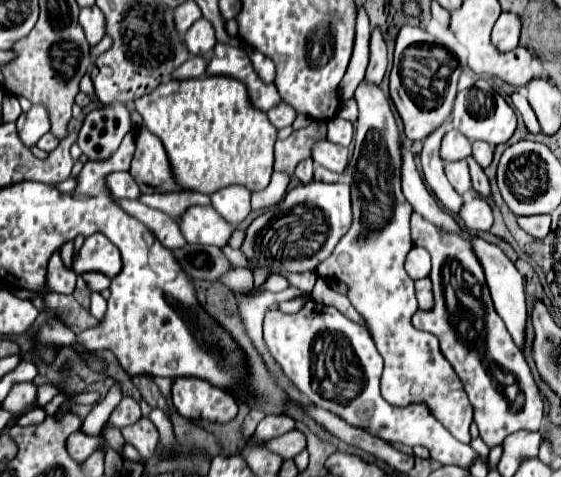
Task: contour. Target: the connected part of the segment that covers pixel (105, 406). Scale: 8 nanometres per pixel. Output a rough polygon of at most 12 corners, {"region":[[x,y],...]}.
{"region":[[119,384],[83,420],[81,430],[99,434],[123,394]]}

